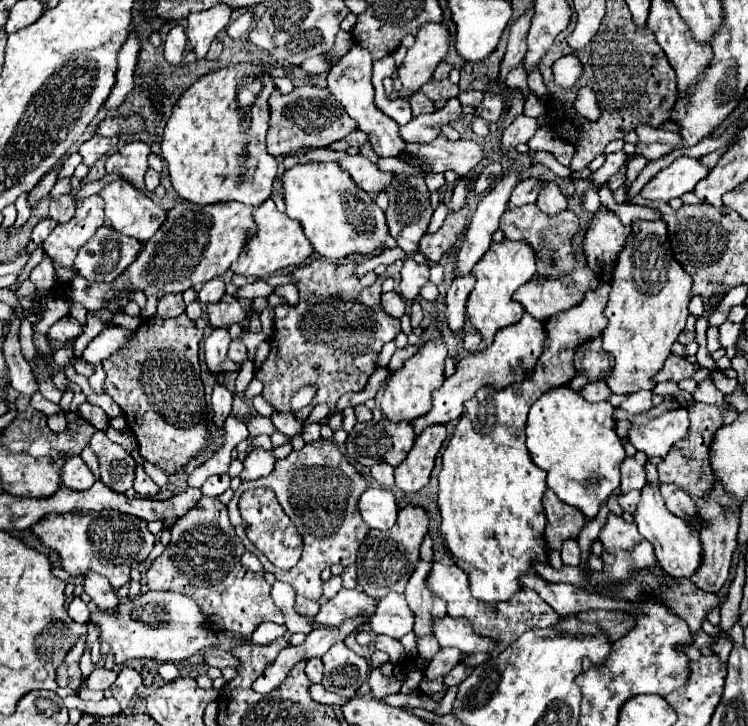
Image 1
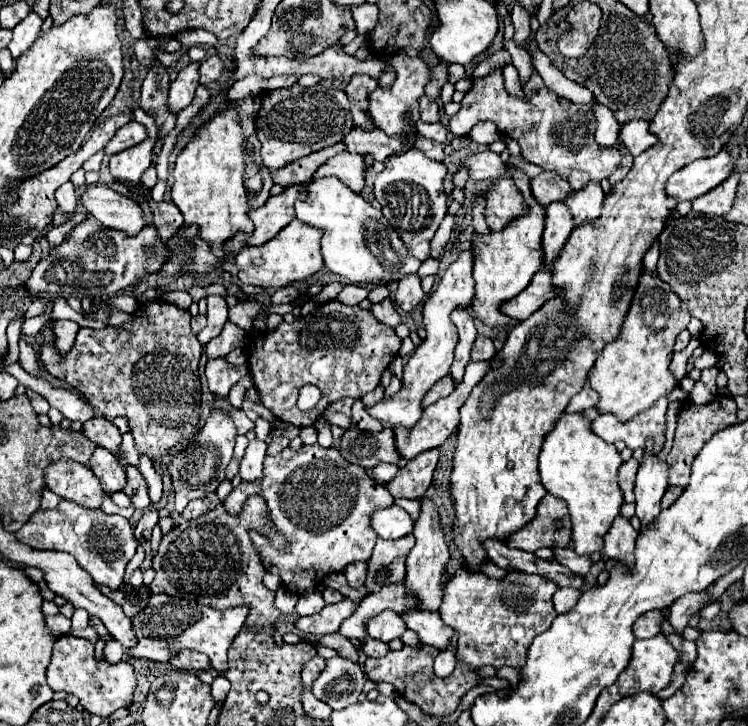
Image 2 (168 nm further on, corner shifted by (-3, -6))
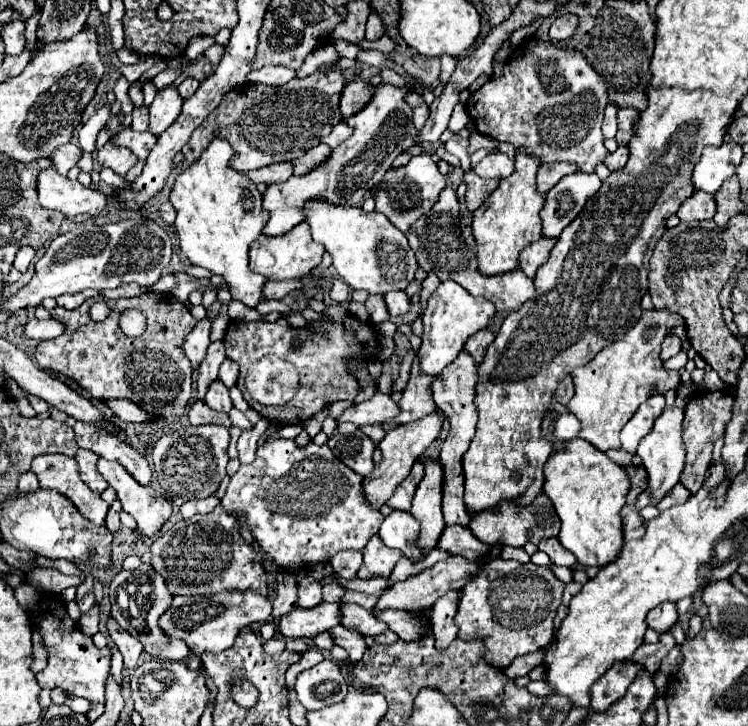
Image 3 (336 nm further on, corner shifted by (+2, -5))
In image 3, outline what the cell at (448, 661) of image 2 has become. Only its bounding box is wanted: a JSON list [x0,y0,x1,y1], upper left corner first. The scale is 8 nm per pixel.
[431,591,459,649]

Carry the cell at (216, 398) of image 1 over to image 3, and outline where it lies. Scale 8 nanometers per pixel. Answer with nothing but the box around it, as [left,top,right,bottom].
[151,425,229,507]

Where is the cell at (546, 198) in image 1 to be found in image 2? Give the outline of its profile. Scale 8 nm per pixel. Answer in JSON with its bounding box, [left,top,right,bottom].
[542,202,574,266]

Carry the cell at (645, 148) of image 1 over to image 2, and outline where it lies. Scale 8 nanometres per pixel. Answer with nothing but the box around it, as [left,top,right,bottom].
[620,120,658,156]

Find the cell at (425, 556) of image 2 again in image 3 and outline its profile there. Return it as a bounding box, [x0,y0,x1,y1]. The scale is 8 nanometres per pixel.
[411,455,445,553]

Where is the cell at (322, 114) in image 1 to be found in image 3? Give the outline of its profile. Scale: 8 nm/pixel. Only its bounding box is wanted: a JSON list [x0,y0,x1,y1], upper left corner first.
[181,63,347,173]

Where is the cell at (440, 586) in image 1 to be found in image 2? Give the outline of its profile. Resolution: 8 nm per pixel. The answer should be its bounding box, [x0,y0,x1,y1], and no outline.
[440,568,558,668]

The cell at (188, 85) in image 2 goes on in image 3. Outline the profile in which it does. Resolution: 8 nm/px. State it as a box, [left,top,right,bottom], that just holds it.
[149,87,183,137]

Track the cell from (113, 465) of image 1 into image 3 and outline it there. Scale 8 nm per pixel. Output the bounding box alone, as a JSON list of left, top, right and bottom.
[75,449,107,493]

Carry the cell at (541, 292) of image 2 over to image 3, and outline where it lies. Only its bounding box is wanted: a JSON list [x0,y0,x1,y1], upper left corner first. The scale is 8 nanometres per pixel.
[405,185,535,311]

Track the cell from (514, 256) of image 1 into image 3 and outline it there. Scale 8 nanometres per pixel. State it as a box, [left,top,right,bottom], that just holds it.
[473,149,545,275]

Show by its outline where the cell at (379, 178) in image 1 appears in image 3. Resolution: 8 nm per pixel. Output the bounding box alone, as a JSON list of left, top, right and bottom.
[291,143,331,175]

